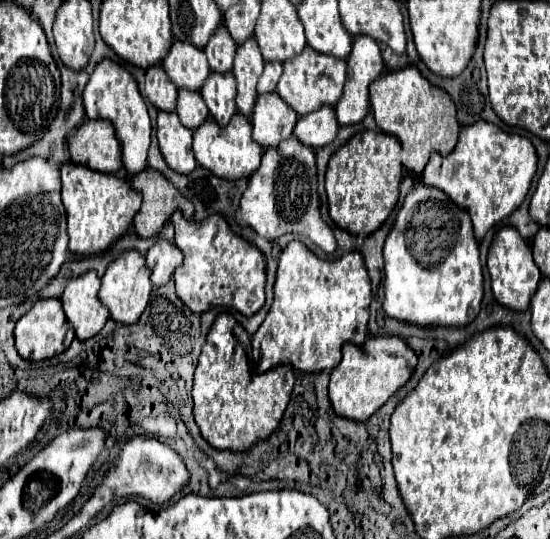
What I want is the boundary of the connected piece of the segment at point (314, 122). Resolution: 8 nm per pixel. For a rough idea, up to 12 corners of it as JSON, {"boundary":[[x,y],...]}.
{"boundary":[[324,105],[300,117],[294,135],[312,149],[334,141],[340,125]]}

